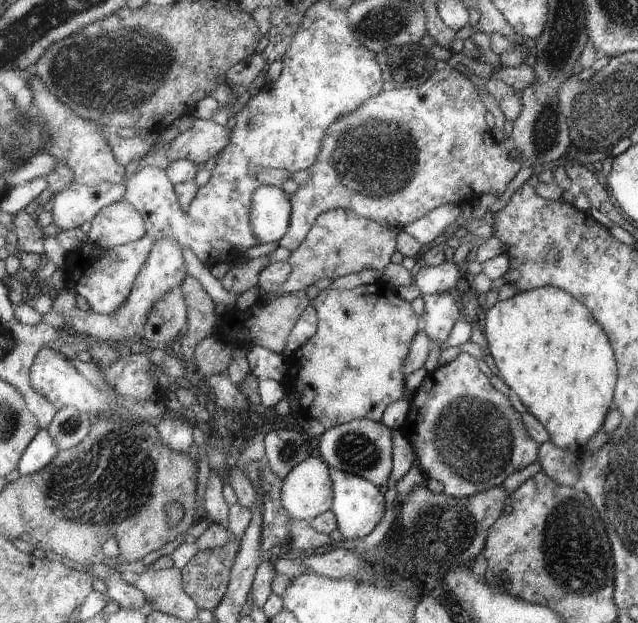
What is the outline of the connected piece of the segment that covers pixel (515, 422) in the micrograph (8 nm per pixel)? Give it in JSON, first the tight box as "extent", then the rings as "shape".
{"extent":[400,352,541,498],"shape":[[[462,352],[454,361],[428,373],[421,386],[411,394],[410,400],[412,409],[400,430],[412,443],[422,471],[442,483],[442,493],[450,497],[469,498],[500,486],[508,475],[541,458],[541,445],[526,429],[523,414],[512,407],[508,396],[494,387],[490,378],[478,367],[476,357],[468,353]]]}

